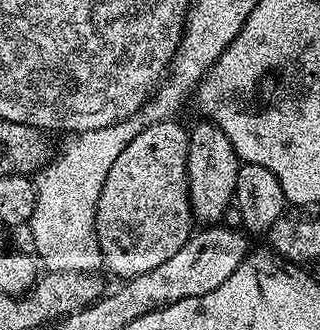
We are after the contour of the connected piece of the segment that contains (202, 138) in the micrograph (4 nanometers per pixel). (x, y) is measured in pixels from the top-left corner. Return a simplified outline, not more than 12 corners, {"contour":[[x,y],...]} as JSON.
{"contour":[[206,119],[190,130],[191,211],[215,223],[232,208],[241,164]]}

